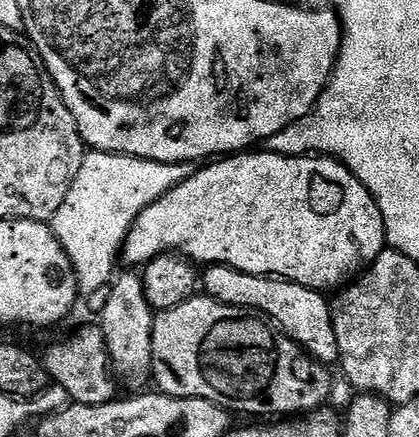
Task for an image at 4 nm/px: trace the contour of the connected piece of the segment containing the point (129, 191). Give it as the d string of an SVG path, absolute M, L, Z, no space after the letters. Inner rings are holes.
M87 150L82 157L80 173L76 173L76 181L72 181L64 205L60 205L52 220L54 236L74 266L78 290L83 296L101 292L111 282L115 274L114 262L119 262L136 217L191 173L185 163L161 163L135 155Z

